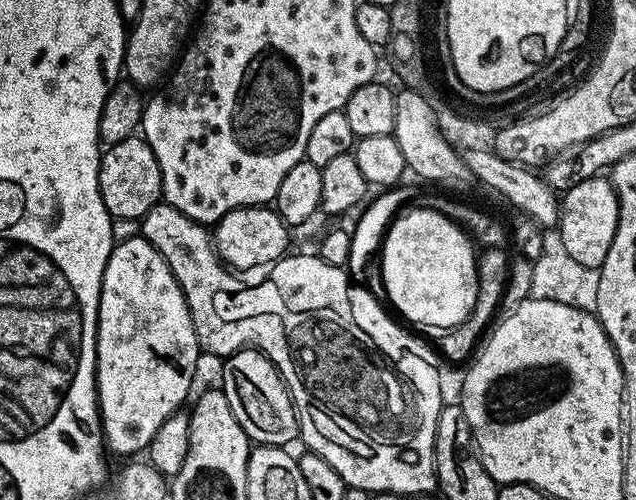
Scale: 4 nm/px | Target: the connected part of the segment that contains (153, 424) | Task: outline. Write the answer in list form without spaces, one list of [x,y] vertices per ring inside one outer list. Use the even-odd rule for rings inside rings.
[[[140,234],[114,243],[113,253],[103,270],[97,311],[97,407],[101,413],[103,440],[110,453],[118,452],[129,458],[148,449],[155,430],[184,405],[181,403],[185,399],[190,399],[189,387],[197,372],[197,352],[197,335],[185,295],[163,254]]]

